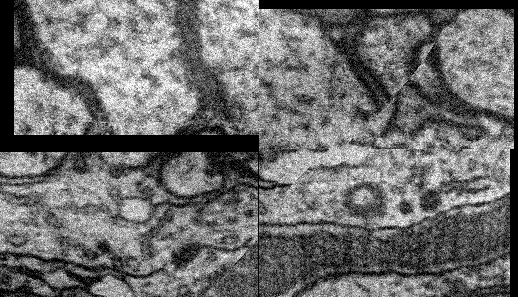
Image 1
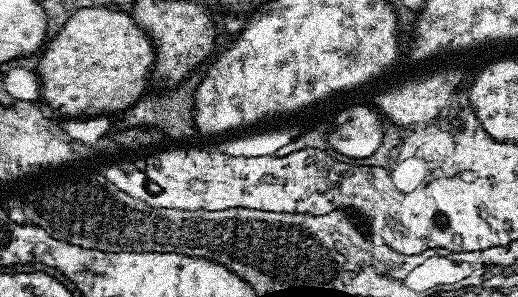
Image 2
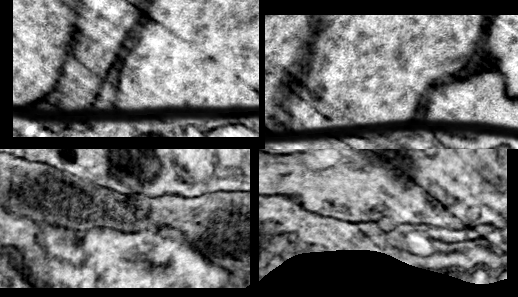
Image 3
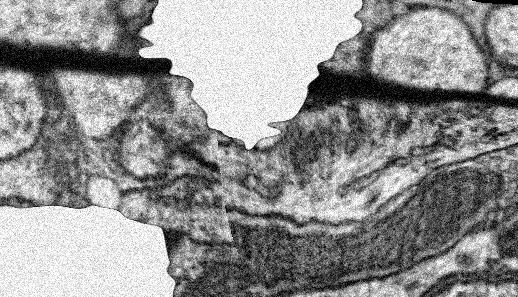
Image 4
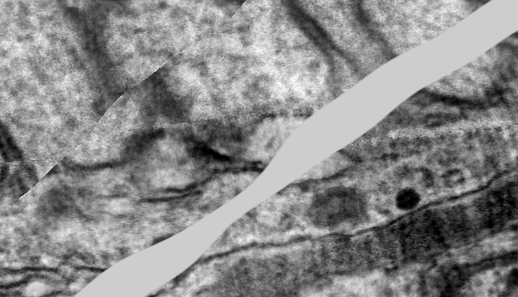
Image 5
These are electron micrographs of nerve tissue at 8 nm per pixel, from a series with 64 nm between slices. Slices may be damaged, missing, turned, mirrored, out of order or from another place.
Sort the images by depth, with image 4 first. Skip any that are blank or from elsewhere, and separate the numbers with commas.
4, 2, 1, 5, 3

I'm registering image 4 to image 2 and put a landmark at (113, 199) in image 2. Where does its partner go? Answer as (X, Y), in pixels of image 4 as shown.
(405, 205)

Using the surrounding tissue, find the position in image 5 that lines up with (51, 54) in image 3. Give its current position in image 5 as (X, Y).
(394, 31)

